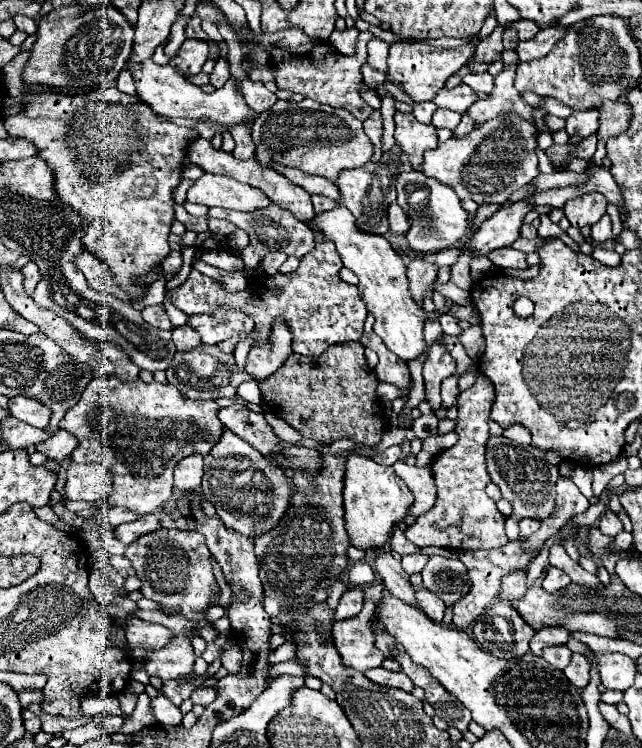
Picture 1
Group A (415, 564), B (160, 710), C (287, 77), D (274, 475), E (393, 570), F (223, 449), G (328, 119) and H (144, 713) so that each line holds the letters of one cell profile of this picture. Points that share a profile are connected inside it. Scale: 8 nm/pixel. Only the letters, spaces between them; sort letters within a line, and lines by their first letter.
A
B
C
D F
E
G
H

